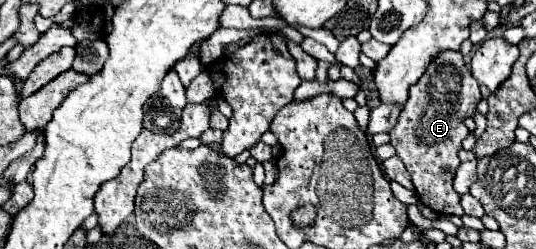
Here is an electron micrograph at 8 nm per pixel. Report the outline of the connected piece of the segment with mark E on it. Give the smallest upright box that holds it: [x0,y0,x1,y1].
[388,52,480,216]

